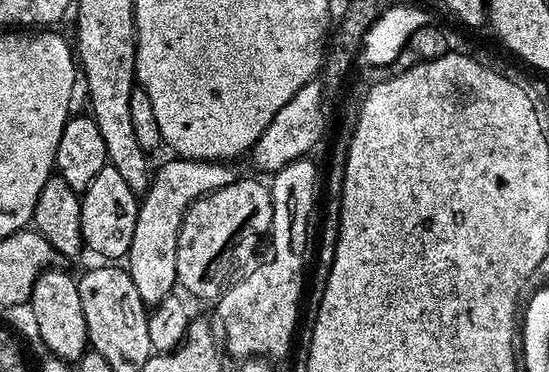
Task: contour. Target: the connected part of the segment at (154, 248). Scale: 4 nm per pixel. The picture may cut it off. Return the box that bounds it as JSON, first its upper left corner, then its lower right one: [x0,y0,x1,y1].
[126,156,238,306]

